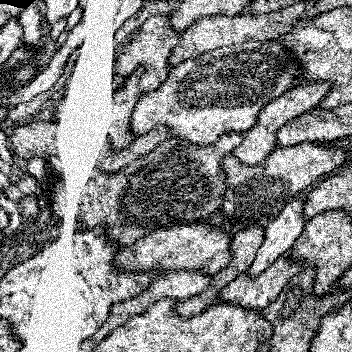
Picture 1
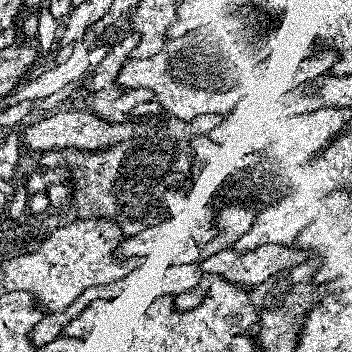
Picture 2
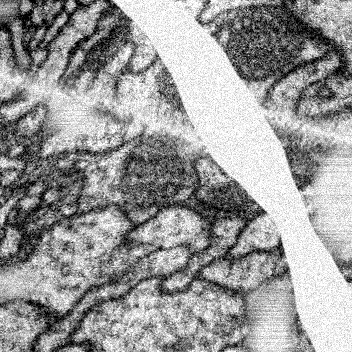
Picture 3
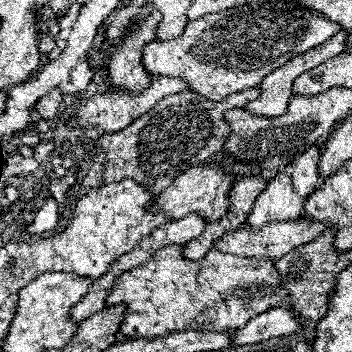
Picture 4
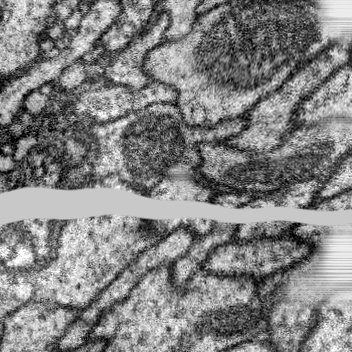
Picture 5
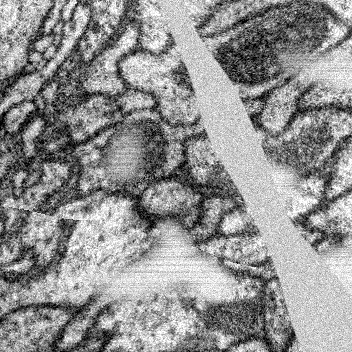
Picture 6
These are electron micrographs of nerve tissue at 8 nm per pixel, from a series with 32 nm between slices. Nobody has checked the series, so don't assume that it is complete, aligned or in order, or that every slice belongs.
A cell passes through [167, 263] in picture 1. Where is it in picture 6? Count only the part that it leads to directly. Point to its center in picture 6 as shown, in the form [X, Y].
[168, 197]

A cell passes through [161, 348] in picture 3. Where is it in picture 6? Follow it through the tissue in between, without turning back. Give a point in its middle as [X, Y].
[168, 311]

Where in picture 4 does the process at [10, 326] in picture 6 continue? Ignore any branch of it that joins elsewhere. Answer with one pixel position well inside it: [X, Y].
[41, 325]

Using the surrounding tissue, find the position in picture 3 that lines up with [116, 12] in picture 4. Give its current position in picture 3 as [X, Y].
[95, 41]

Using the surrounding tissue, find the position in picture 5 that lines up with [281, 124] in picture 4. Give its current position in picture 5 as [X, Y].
[265, 161]

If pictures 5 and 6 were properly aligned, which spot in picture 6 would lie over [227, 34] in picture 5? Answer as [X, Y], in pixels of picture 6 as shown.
[226, 57]

